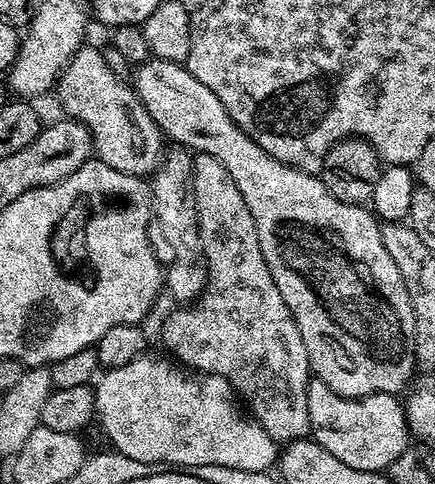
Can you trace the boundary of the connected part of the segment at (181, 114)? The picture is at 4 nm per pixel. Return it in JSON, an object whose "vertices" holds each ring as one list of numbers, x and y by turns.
{"vertices":[[151,57,144,64,138,66,134,70,134,73,134,92,140,98,141,105,151,115,152,121,161,128,162,134,168,140,170,137,173,143,192,151,194,154,206,153,215,159,219,159,219,163,223,163,223,167,227,167,231,179,235,179,235,183,243,195,243,203,247,203,247,207,257,224,259,247,263,251,263,259,267,259,267,267,271,271,275,287,279,287,279,295,283,295,283,303,287,303,287,307,291,311,291,315,299,327,299,335,303,335,303,347,307,347,312,376,318,381,327,383,327,387,331,387,331,391,335,391,335,395,339,395,340,397,366,397,367,395,375,395,376,393,400,394,399,391,408,383,409,376,415,373,415,362,413,359,413,348,415,347,415,315,411,311,411,303,407,295,407,287,403,283,403,275,399,275,399,267,395,267,395,259,391,259,387,247,383,247,381,225,379,224,378,218,368,208,362,207,361,205,349,205,346,201,335,199,327,191,327,187,322,183,320,176,304,173,301,169,292,169,289,165,279,163,277,159,271,155,267,155,253,139,248,137,237,126,235,119,231,119,226,108,223,107,223,103,220,102,219,97,209,87,200,83,199,79,191,75,185,69,184,64]]}

